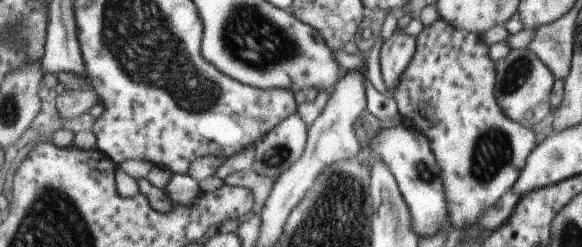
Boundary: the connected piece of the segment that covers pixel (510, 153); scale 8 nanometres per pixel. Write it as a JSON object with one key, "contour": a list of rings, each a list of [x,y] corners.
{"contour":[[[442,19],[424,26],[416,37],[414,58],[403,72],[403,80],[395,90],[385,92],[393,96],[399,114],[411,120],[412,127],[419,130],[429,142],[437,163],[441,166],[443,188],[447,196],[447,210],[451,212],[450,226],[465,229],[477,223],[479,216],[492,208],[507,190],[515,186],[523,172],[529,154],[538,146],[533,129],[510,120],[503,114],[495,100],[495,62],[489,58],[489,46],[481,36],[471,34],[445,23]]]}

